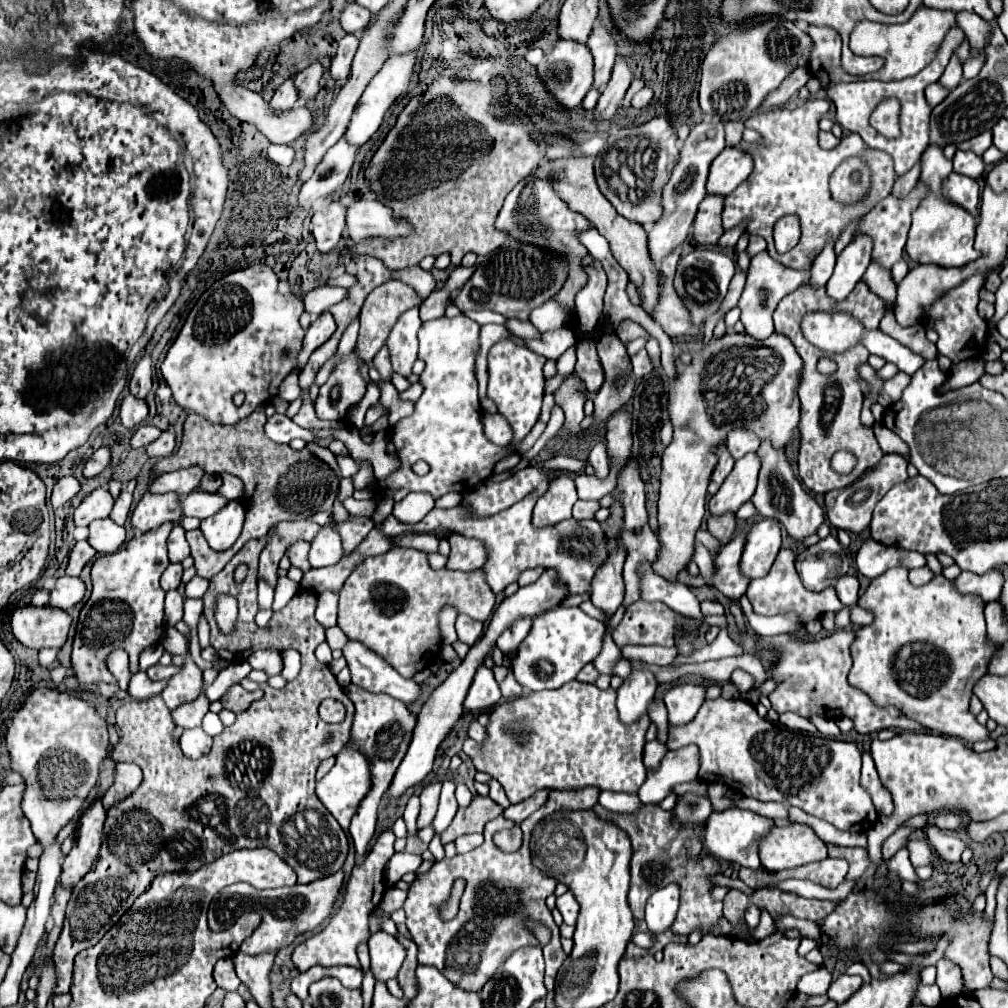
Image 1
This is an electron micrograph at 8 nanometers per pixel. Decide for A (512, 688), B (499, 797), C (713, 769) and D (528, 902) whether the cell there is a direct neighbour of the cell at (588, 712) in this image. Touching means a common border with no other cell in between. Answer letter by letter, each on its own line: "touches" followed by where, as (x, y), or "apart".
A: touches (513, 698)
B: touches (503, 790)
C: apart
D: touches (576, 790)

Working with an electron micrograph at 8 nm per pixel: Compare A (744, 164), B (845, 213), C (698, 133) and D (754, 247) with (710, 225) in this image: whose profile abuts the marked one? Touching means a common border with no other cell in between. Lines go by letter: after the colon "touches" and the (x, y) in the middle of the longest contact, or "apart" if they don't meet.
A: touches (715, 195)
B: touches (721, 214)
C: touches (695, 215)
D: apart

